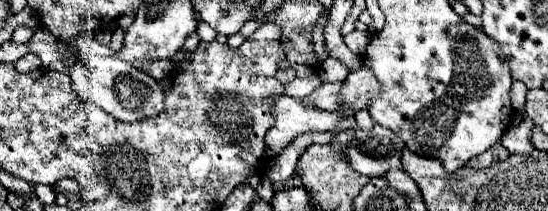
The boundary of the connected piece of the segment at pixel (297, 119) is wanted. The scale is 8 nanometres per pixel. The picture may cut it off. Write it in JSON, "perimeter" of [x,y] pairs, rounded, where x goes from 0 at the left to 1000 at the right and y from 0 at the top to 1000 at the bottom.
{"perimeter":[[[513,455],[502,474],[505,474],[498,502],[502,597],[484,645],[484,682],[495,739],[516,720],[516,701],[527,692],[553,626],[564,616],[611,626],[622,559],[633,569],[648,550],[648,521],[637,521],[633,502],[622,502],[611,531],[593,531],[593,521],[564,521],[564,502],[557,502],[549,464]]]}

